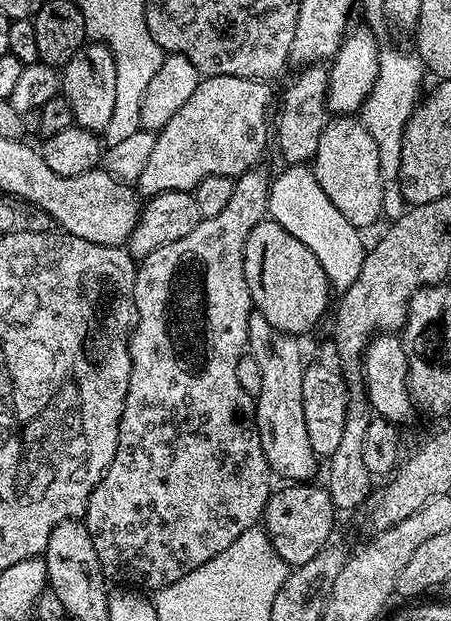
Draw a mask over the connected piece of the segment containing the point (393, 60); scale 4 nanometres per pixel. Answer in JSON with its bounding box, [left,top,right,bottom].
[359,48,425,221]

